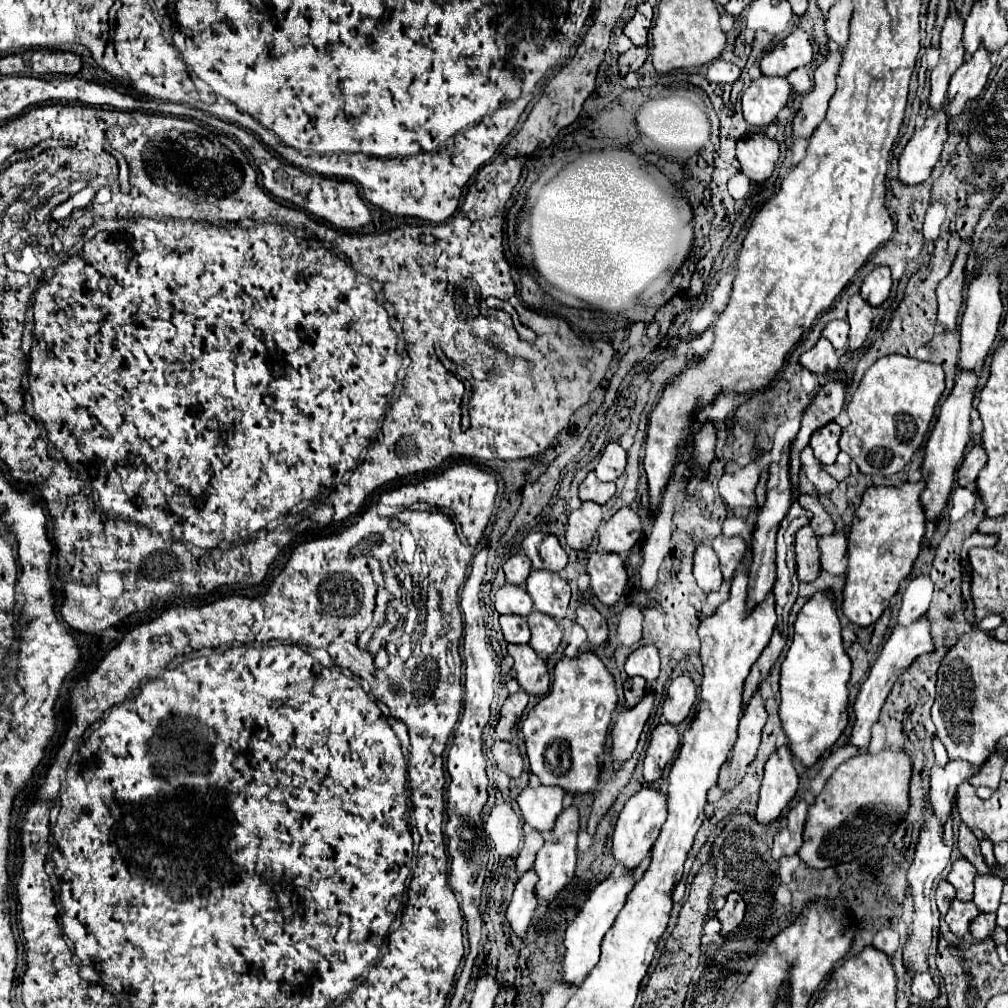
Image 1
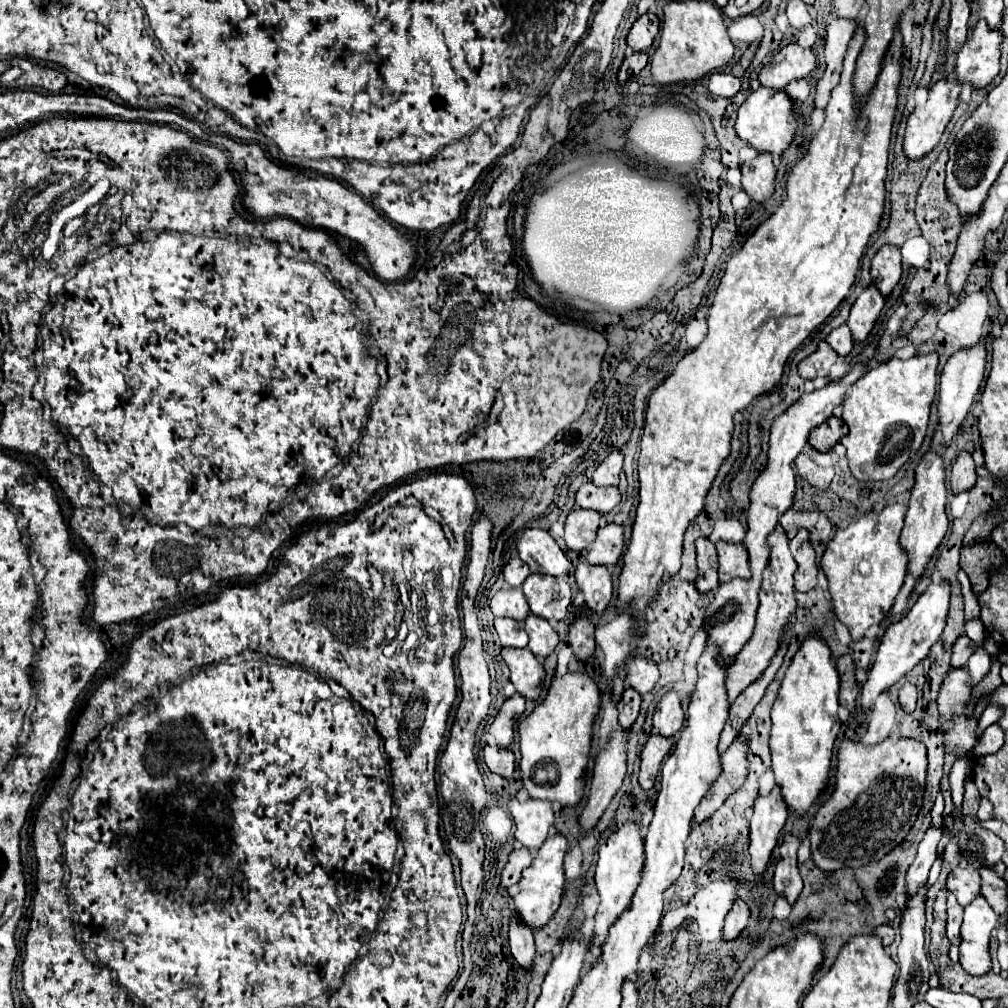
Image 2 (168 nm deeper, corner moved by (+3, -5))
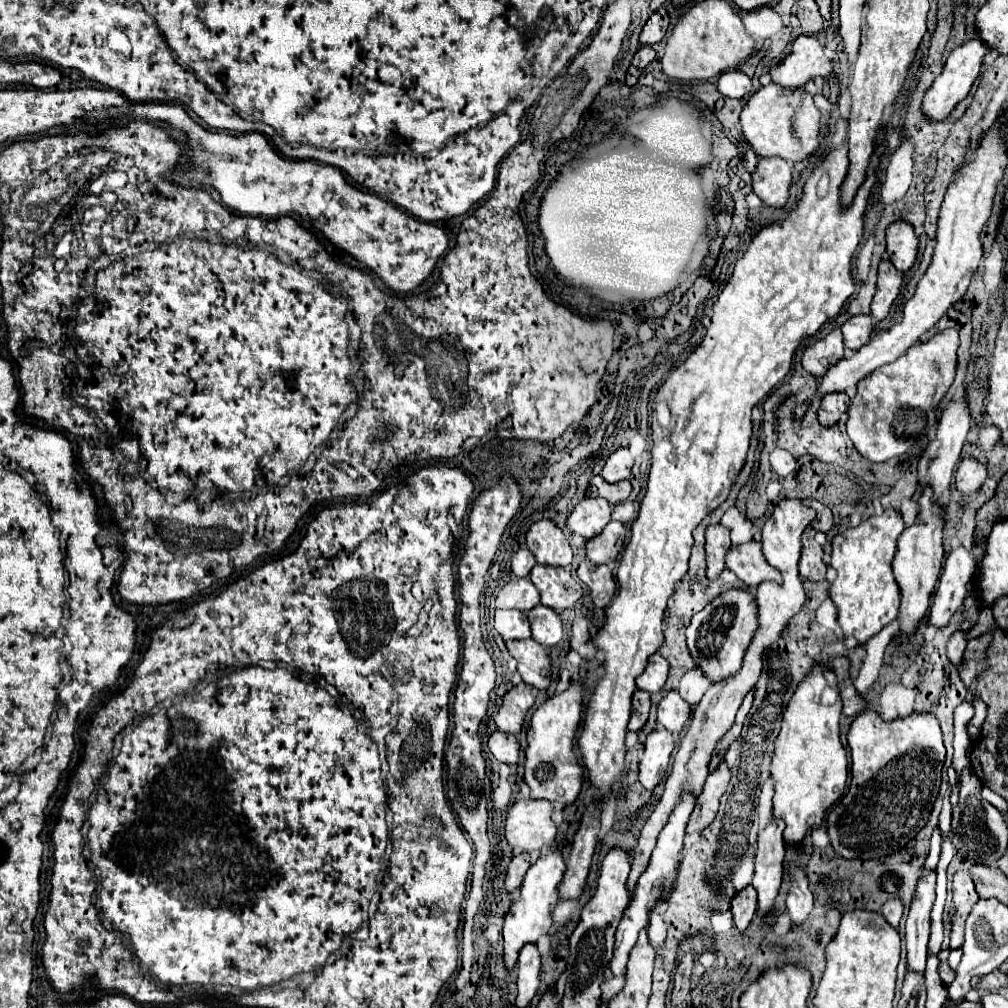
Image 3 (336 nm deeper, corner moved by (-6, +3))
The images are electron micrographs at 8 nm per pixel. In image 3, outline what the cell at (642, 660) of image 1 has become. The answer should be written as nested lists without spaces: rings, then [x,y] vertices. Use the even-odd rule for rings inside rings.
[[[655,652],[653,656],[649,656],[645,672],[637,678],[637,688],[645,690],[649,694],[655,694],[663,688],[663,684],[667,680],[667,674],[669,674],[667,660],[659,652]]]

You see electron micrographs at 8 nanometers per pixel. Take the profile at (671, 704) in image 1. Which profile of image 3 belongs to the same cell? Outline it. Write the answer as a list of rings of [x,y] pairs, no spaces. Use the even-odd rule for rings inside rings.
[[[671,690],[659,702],[657,708],[657,722],[665,726],[669,732],[679,734],[691,716],[691,706],[681,698],[679,692]]]

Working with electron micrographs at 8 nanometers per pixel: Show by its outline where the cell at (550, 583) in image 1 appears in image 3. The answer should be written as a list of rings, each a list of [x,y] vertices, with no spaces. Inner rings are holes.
[[[535,564],[529,580],[537,586],[541,604],[553,608],[555,612],[563,612],[565,608],[575,606],[577,600],[583,596],[581,584],[565,568]]]

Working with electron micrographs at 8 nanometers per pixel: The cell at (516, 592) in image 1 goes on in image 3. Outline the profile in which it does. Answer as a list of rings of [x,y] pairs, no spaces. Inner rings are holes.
[[[527,578],[509,580],[495,598],[497,608],[515,608],[523,612],[529,612],[537,604],[537,588],[533,588],[533,584]]]

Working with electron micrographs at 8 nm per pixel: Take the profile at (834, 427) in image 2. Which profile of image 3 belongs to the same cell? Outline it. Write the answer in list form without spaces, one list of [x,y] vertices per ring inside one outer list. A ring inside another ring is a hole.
[[[843,392],[829,394],[829,396],[825,396],[825,398],[821,400],[821,404],[819,404],[819,410],[817,410],[819,422],[821,422],[825,428],[831,428],[831,426],[835,426],[835,424],[843,418],[843,414],[847,412],[847,408],[849,408],[849,398],[847,398],[847,394],[843,394]]]

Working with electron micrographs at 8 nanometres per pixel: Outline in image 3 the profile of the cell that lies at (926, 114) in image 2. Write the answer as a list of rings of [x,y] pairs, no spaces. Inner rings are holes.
[[[975,38],[975,40],[971,40],[971,42],[965,42],[963,46],[957,46],[957,48],[949,54],[949,58],[947,58],[947,62],[945,62],[945,66],[943,66],[943,72],[935,78],[933,86],[927,90],[927,94],[925,94],[925,98],[923,98],[921,110],[923,110],[923,116],[925,116],[929,122],[941,122],[941,120],[945,120],[945,118],[953,112],[953,108],[955,108],[961,100],[967,98],[967,94],[969,94],[969,90],[971,90],[975,78],[977,78],[979,72],[981,72],[981,62],[983,62],[983,56],[985,56],[985,54],[987,54],[987,48],[981,44],[979,38]]]

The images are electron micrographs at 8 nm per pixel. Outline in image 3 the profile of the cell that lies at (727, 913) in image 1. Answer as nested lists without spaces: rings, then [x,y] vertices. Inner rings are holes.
[[[747,886],[733,896],[731,912],[733,912],[735,926],[739,930],[745,930],[753,922],[753,918],[757,914],[757,892],[753,886]]]

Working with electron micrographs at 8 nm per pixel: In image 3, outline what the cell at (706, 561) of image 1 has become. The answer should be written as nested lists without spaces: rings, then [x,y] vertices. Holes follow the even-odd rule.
[[[721,524],[707,526],[705,538],[707,538],[707,544],[705,544],[705,550],[707,550],[707,578],[717,580],[719,574],[723,572],[723,568],[725,568],[723,556],[727,552],[727,548],[731,546],[729,530]]]

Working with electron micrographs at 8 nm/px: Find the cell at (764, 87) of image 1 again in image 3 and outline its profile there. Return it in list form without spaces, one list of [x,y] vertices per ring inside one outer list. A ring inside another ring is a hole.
[[[777,84],[763,86],[747,100],[741,112],[741,128],[753,150],[765,158],[781,156],[799,162],[819,146],[819,110],[813,104],[813,96],[809,92],[803,96],[803,90],[785,90]]]

